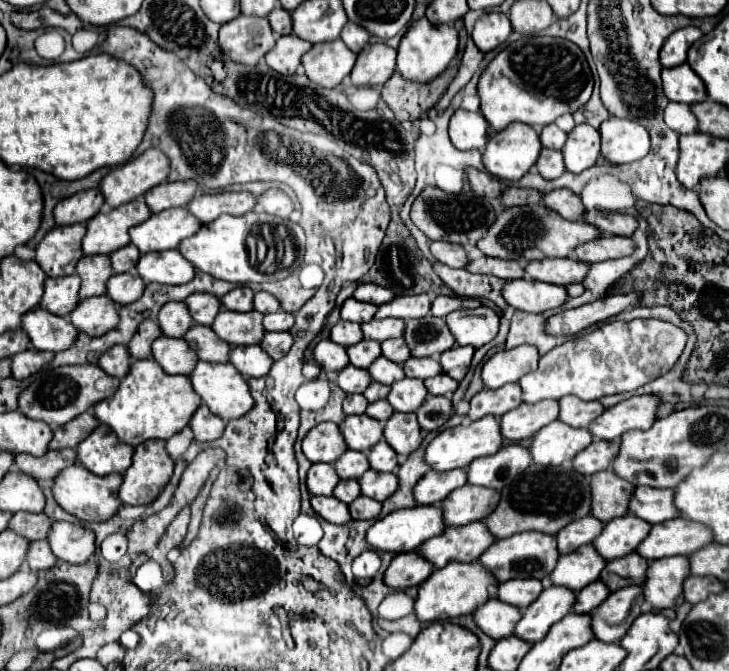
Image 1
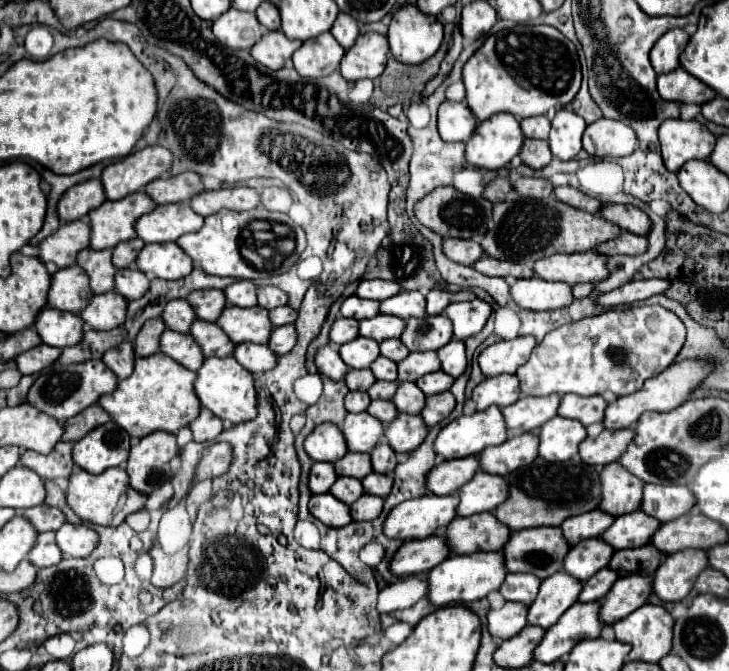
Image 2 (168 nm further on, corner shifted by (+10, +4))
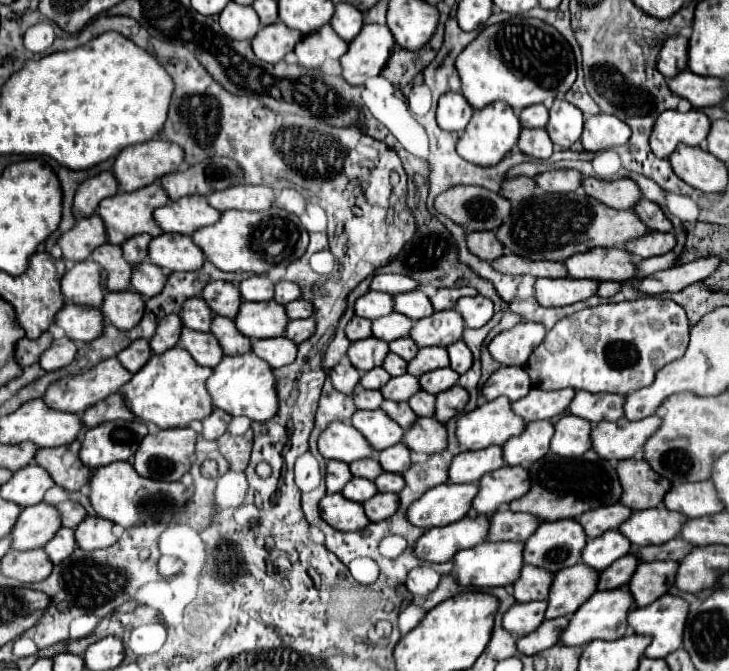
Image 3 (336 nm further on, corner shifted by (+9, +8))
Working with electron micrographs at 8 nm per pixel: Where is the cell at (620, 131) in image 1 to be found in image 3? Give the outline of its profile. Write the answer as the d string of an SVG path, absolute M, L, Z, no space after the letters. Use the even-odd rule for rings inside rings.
M599 113L597 117L591 117L585 121L581 143L585 151L597 153L603 149L625 145L629 137L631 137L631 129L627 123L623 123L615 115Z

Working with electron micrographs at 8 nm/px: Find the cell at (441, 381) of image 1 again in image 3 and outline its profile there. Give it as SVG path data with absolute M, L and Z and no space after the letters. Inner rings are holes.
M443 367L443 369L421 375L419 383L421 383L421 389L425 389L431 395L437 395L437 393L449 389L451 385L455 385L457 379L459 379L459 375L451 367Z

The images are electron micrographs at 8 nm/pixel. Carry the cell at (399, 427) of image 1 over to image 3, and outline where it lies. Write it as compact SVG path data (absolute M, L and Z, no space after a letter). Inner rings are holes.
M417 417L405 431L403 443L411 451L437 453L437 449L445 449L445 427L435 417Z

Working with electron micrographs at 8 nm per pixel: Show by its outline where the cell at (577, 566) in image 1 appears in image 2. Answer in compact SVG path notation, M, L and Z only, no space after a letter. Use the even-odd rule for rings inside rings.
M600 537L586 539L568 551L568 555L564 559L564 571L584 583L584 581L588 581L588 577L592 577L600 569L608 567L612 555L614 555L612 545L604 545L604 541L600 541Z

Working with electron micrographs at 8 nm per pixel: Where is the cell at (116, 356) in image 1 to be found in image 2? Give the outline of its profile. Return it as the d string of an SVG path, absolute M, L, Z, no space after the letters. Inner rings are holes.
M128 341L120 343L118 347L104 353L102 361L118 375L118 379L130 377L132 369L134 369L134 361L136 361L136 353L132 349L132 343L128 343Z

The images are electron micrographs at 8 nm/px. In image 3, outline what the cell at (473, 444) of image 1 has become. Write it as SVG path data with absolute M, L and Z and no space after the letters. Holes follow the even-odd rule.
M497 397L463 413L457 419L457 441L465 451L485 449L489 445L503 445L507 439L521 435L525 421L511 413L507 397Z

